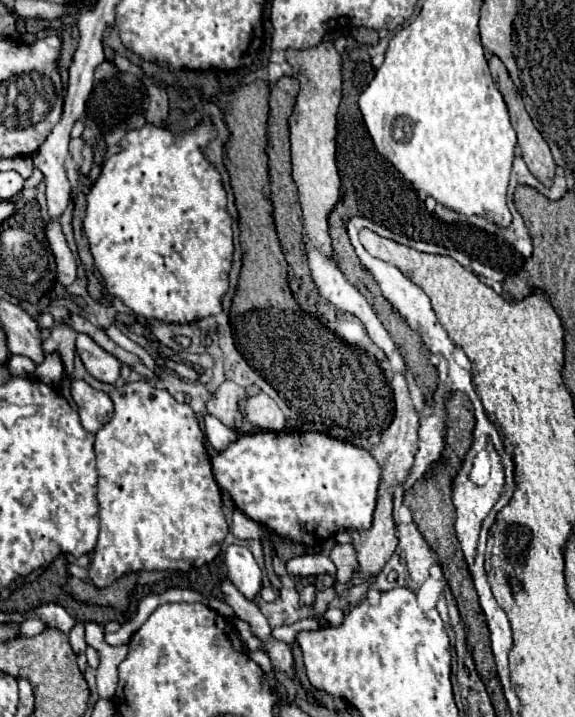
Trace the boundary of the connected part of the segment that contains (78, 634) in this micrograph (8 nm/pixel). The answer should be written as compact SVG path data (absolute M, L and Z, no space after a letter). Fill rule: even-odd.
M76 625L74 629L72 629L72 649L74 649L74 653L78 655L78 653L84 653L86 651L86 641L84 641L84 625Z

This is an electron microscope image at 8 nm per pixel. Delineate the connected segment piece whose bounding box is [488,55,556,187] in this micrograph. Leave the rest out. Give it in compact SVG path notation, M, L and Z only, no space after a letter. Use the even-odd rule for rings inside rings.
M490 55L488 65L490 65L490 73L492 73L492 77L494 77L494 81L496 81L498 89L502 91L506 105L508 105L510 119L512 119L512 127L514 127L514 129L516 129L516 133L518 133L518 147L520 147L520 153L522 153L524 163L528 165L530 173L532 173L532 175L534 175L542 185L550 187L550 185L552 185L552 179L554 179L556 163L554 163L554 159L552 159L552 155L550 155L550 147L548 147L548 143L544 141L544 137L538 133L538 129L534 127L532 119L528 117L528 113L526 113L526 109L524 109L524 101L522 101L522 97L520 97L520 93L518 93L516 85L512 83L512 79L510 79L510 75L508 75L508 71L506 71L504 63L502 63L496 55Z

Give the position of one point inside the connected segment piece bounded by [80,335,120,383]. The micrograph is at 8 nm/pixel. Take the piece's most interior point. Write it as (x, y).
(105, 367)

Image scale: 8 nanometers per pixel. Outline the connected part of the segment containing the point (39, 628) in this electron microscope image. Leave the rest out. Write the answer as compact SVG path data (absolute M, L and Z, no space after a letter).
M29 616L26 620L24 620L24 625L20 627L20 635L24 635L24 637L34 637L34 635L38 635L38 633L42 633L44 629L48 629L48 625L35 616Z

